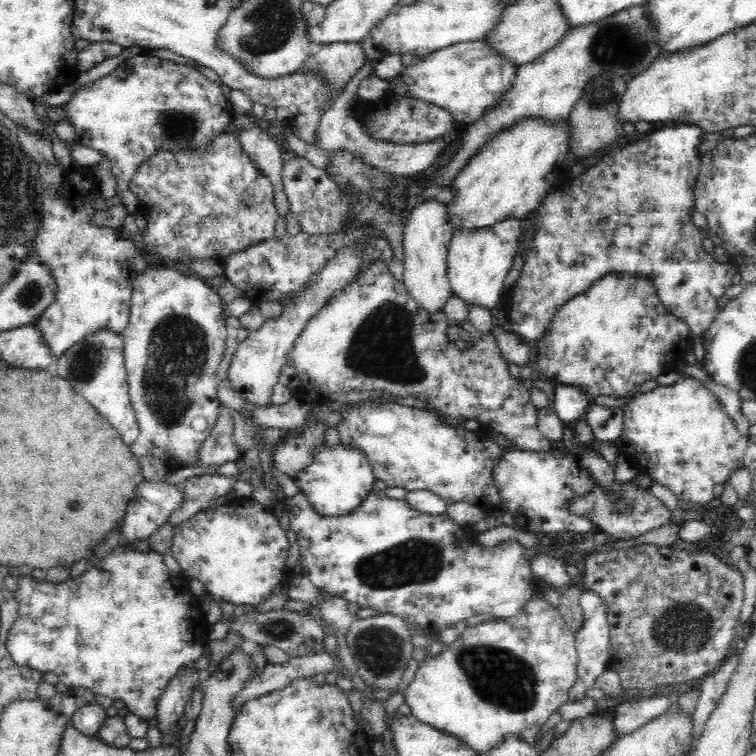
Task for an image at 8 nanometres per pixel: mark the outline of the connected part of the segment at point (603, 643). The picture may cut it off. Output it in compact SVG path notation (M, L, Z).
M584 590L580 594L580 607L583 612L582 629L574 634L575 647L578 655L578 680L572 686L573 690L570 694L570 702L580 700L586 696L587 691L593 688L594 681L600 674L607 670L609 662L610 632L607 614L609 605L596 592Z

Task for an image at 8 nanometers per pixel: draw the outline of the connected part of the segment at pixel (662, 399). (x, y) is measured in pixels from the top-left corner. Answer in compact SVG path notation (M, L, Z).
M688 376L666 386L658 385L646 393L636 394L623 406L623 425L619 441L615 444L638 474L648 474L653 484L667 488L676 498L688 498L696 506L708 506L716 484L729 483L734 472L745 468L744 454L750 437L733 427L717 405L716 399L695 378Z

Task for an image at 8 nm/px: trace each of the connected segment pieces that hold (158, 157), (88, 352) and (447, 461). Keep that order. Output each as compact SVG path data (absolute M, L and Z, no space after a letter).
M222 131L220 134L216 134L210 144L206 146L196 146L196 148L180 148L180 150L160 150L154 152L152 156L144 157L140 164L137 164L136 170L132 173L132 176L129 180L129 191L137 198L137 209L140 216L144 217L146 221L143 231L140 232L138 241L138 250L142 258L147 258L150 261L150 265L159 265L166 267L173 267L178 269L178 271L185 273L192 273L192 270L189 270L188 264L190 262L215 262L218 264L218 260L226 260L230 258L232 254L238 254L238 252L244 252L268 238L272 238L274 235L274 230L276 230L276 220L278 220L278 207L277 207L277 198L274 192L274 183L270 180L268 175L264 175L254 161L248 157L249 154L245 152L241 143L236 140L234 134L230 132Z
M104 328L86 333L70 345L57 360L57 374L88 399L88 402L118 431L124 444L131 445L139 440L136 415L129 397L121 333Z
M394 402L350 406L337 414L342 416L335 425L341 445L363 454L374 478L385 482L386 487L398 486L407 492L429 490L448 505L465 501L488 514L500 505L492 470L506 454L506 447L494 439L481 438L462 423L444 421L426 409Z

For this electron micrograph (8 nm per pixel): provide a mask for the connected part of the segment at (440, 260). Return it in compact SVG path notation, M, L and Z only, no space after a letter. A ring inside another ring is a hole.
M419 199L408 216L408 222L403 231L404 276L402 276L402 282L409 296L428 315L442 312L446 302L452 296L446 270L448 248L450 248L453 231L447 224L446 204L433 199L425 201Z

